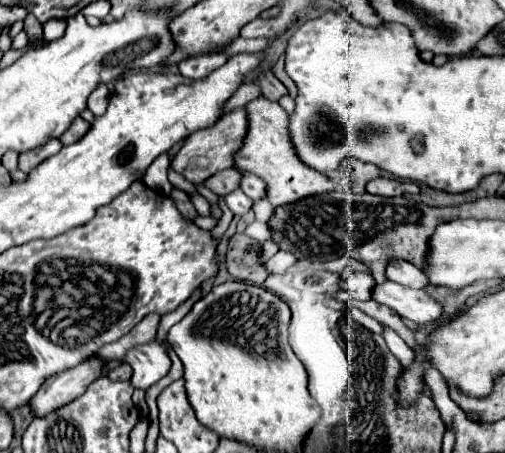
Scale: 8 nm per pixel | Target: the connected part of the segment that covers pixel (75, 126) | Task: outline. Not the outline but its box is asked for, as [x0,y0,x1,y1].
[59,118,91,146]

